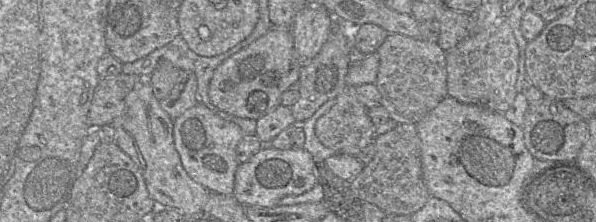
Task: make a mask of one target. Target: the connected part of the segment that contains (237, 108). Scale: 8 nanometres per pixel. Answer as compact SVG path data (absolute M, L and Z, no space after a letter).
M274 27L215 70L208 95L218 109L239 118L258 120L281 105L283 93L298 84L303 65L294 47L290 27Z

